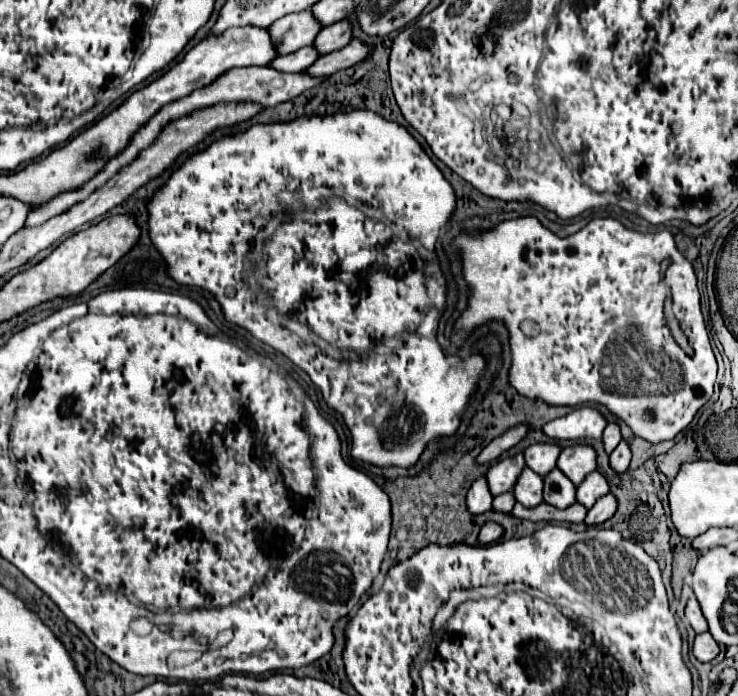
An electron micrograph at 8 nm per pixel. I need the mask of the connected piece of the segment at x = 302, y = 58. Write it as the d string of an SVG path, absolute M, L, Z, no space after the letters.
M305 46L293 54L285 54L279 56L277 60L273 60L273 68L281 70L281 72L301 72L307 70L315 60L319 58L319 52L315 46Z

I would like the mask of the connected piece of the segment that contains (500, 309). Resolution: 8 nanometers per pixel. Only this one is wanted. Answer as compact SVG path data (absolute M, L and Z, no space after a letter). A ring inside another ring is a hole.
M525 216L525 218L517 218L517 220L509 220L499 224L495 230L479 236L479 238L461 238L459 242L463 260L465 260L465 280L471 284L473 292L471 292L471 304L469 310L465 310L465 314L455 322L453 332L450 336L452 344L461 345L471 334L471 328L475 324L487 322L491 318L495 320L503 320L509 328L509 336L511 336L511 356L513 356L513 366L509 372L509 382L511 386L527 396L527 398L541 398L547 404L553 406L577 406L577 404L585 404L585 402L597 402L607 406L613 414L617 414L621 420L625 420L625 424L641 438L649 440L649 442L663 442L663 440L671 440L675 438L697 414L697 410L711 398L713 394L713 384L715 384L715 374L717 374L717 362L709 344L709 334L703 322L703 314L701 314L701 306L699 306L699 290L697 290L697 278L693 272L691 262L677 250L673 236L667 230L655 232L655 234L641 234L641 232L633 232L623 228L617 220L613 218L599 218L599 220L591 220L585 228L581 228L579 232L567 236L567 238L559 238L553 232L549 232L547 228L543 228L539 224L537 218ZM665 312L675 312L675 318L679 320L679 326L683 330L683 334L687 336L691 348L693 348L693 356L687 356L679 344L675 342L671 330L669 330L669 322L667 322L667 314ZM526 320L526 329L521 329L522 323Z

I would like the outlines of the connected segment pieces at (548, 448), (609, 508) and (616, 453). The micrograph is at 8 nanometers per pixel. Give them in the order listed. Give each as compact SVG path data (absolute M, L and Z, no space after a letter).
M539 442L539 444L531 444L525 450L525 462L527 462L527 466L533 472L545 476L545 474L549 474L557 466L559 454L561 454L561 446L559 444Z
M609 492L605 496L601 496L595 506L589 510L589 516L585 518L585 524L589 526L597 526L597 524L603 524L605 520L613 518L613 514L617 512L617 498Z
M625 440L619 442L619 446L611 452L611 466L615 472L625 472L631 462L631 448Z

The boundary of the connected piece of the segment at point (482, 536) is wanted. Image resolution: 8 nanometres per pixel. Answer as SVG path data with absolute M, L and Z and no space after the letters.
M487 522L481 532L479 532L479 542L481 544L491 544L495 540L499 540L503 534L503 528L497 524L497 522Z

